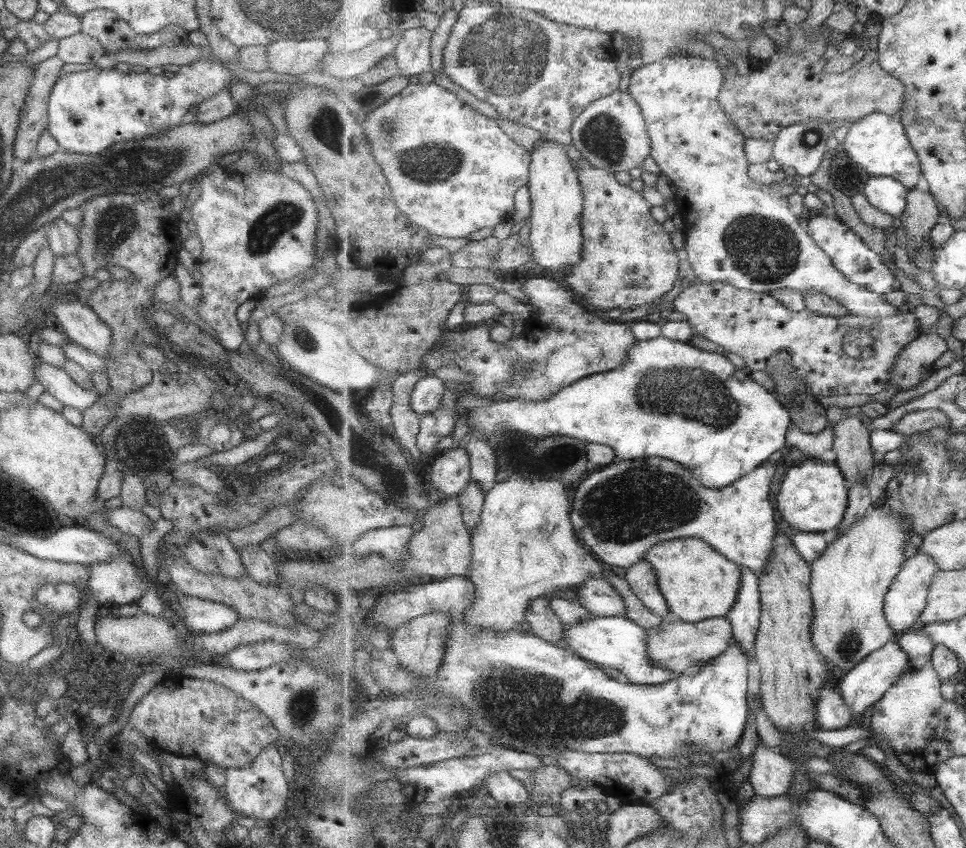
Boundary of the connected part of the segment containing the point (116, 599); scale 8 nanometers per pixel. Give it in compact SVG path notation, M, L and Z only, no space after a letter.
M128 556L92 562L87 586L101 606L108 609L138 602L148 590L148 576L140 578L138 568Z

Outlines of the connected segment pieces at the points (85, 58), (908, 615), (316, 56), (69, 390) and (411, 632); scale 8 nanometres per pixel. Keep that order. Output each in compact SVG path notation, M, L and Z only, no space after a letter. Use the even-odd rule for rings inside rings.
M78 32L73 36L60 39L58 48L58 57L68 64L96 64L97 60L104 56L107 51L102 44Z
M918 550L917 554L905 562L902 572L898 574L898 578L887 595L885 608L890 625L899 635L914 628L918 624L918 620L921 620L924 611L929 607L929 594L932 584L934 584L934 578L940 571L938 561L930 553L924 553L924 551Z
M324 38L303 40L279 39L266 47L268 70L281 75L309 73L319 69L320 58L328 52L328 42Z
M37 358L34 371L35 380L44 386L45 392L63 402L64 406L75 408L80 413L99 399L96 390L88 390L76 384L63 367L44 363Z
M436 611L424 616L412 619L396 630L393 639L393 650L399 658L399 664L408 671L424 677L437 677L440 666L443 666L446 658L446 648L452 632L452 622L456 616L450 613Z

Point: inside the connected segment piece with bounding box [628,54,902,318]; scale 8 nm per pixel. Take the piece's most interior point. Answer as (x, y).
(738, 231)

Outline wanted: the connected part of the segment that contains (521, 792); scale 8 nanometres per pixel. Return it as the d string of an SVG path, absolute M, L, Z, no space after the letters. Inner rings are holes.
M509 772L492 773L485 781L490 795L496 800L515 808L523 807L531 796L522 780L516 780Z

